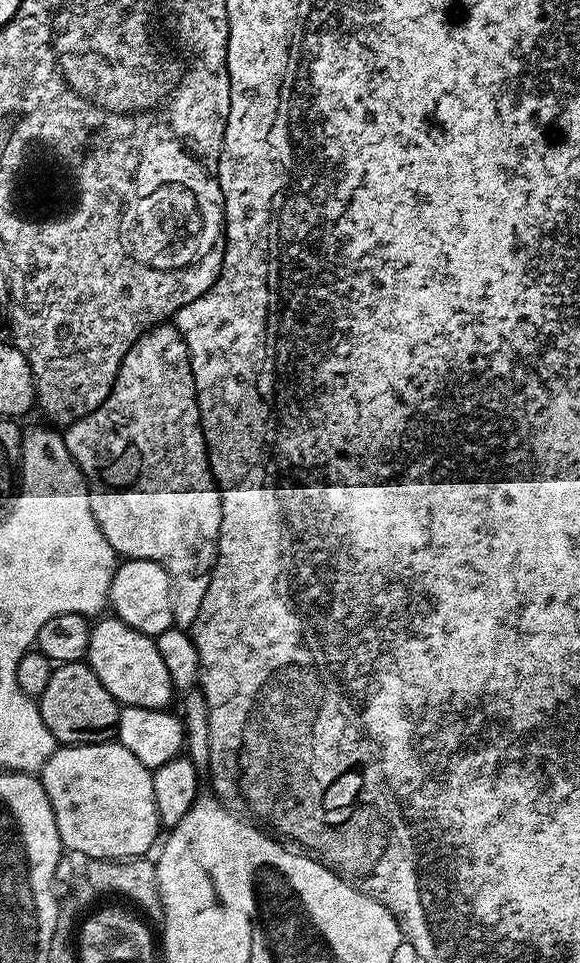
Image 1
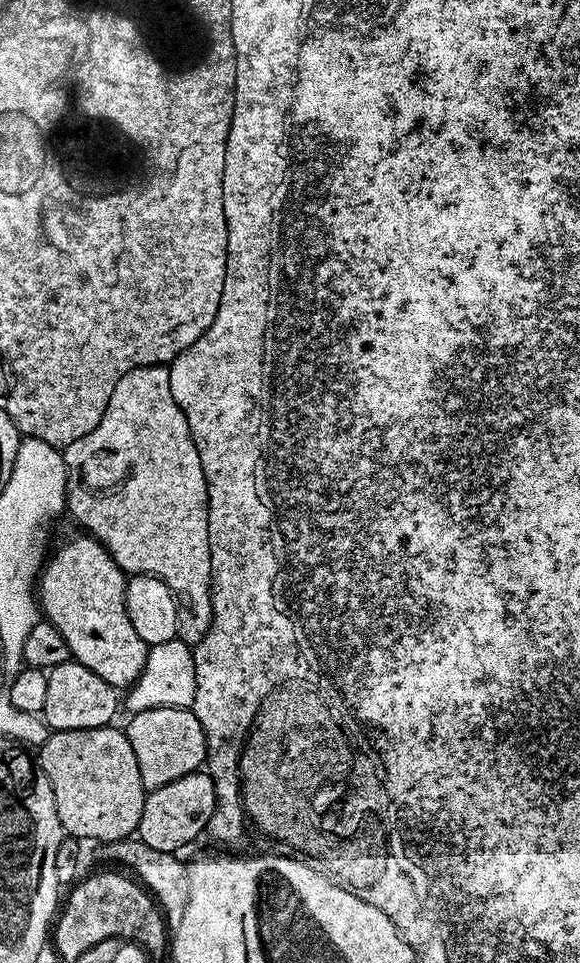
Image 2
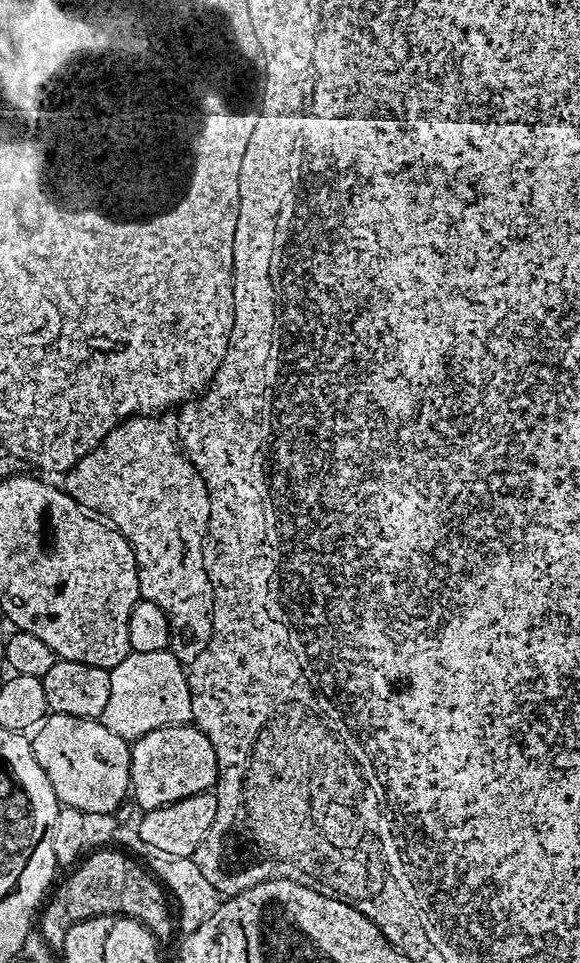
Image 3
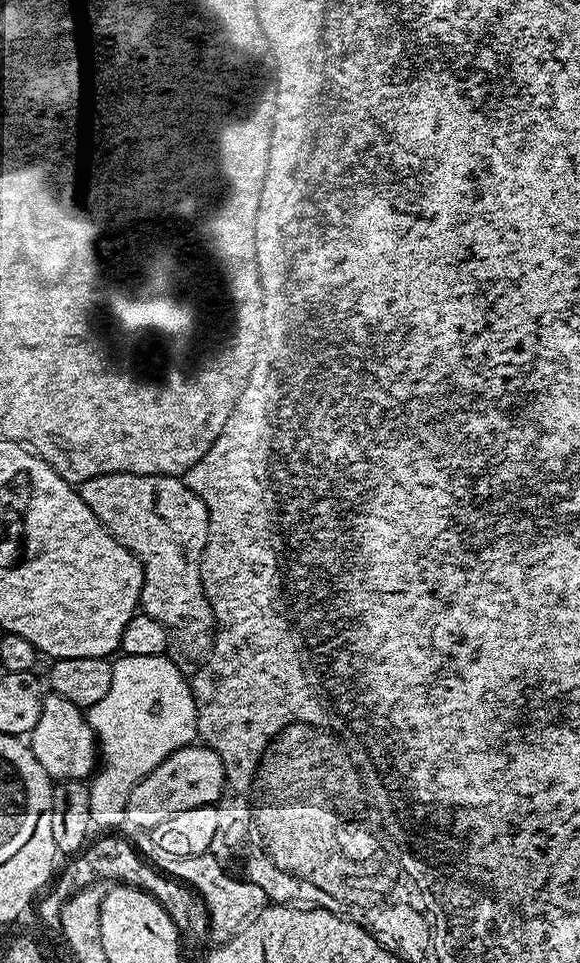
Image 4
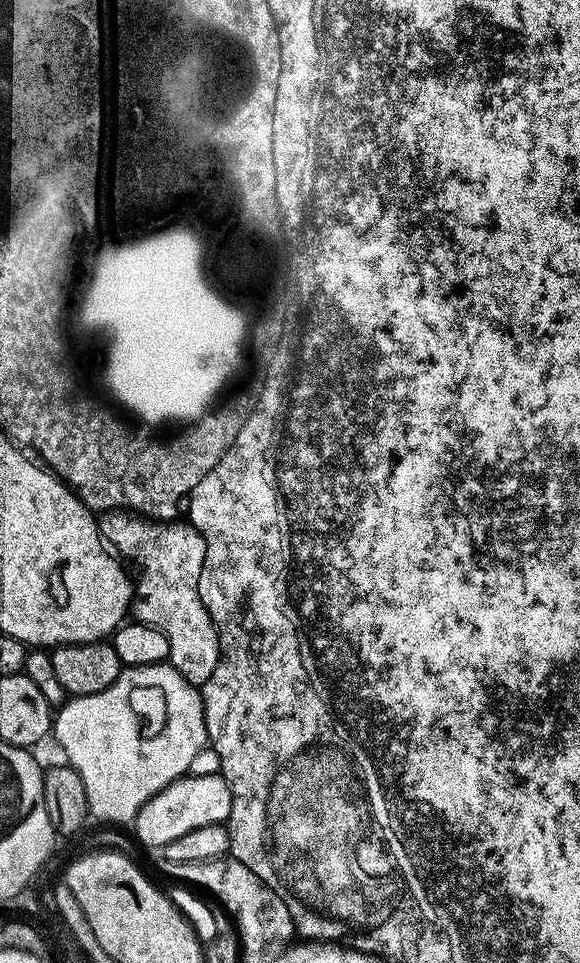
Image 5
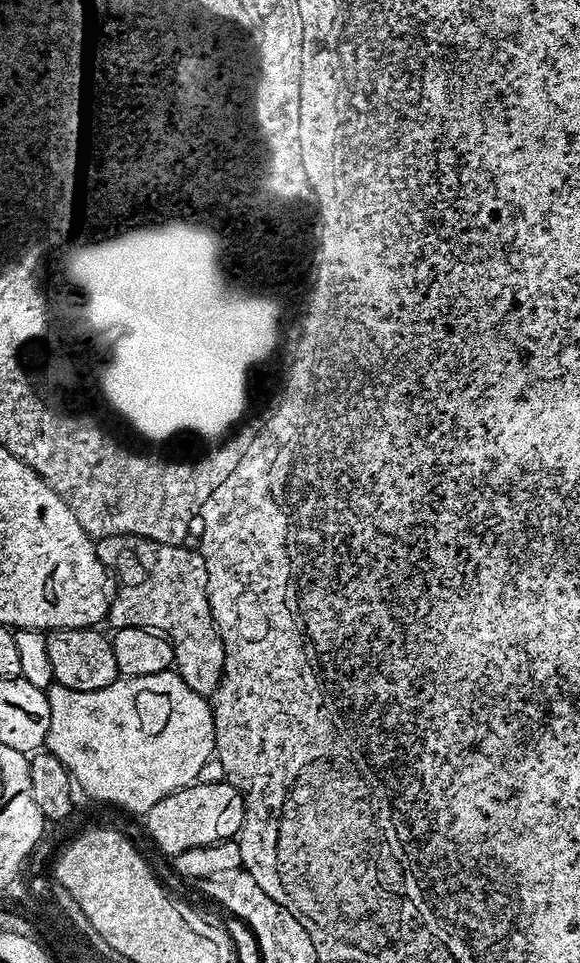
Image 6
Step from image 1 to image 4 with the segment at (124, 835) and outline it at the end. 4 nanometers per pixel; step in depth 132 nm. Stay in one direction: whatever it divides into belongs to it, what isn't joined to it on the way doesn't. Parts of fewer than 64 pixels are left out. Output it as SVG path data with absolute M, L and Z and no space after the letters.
M49 691L44 697L38 722L30 733L30 747L34 758L38 758L38 766L42 766L53 781L84 782L97 771L98 741L96 732L88 724L85 709L74 706L74 702L56 692Z

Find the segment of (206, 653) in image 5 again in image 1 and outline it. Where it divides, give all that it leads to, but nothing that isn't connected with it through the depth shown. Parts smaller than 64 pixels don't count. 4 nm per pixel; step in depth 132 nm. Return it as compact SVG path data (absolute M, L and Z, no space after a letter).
M165 322L143 332L138 338L138 342L134 342L134 346L130 346L106 402L102 402L102 406L98 406L98 410L94 410L89 416L83 416L82 419L67 425L63 429L62 435L66 442L66 450L70 450L74 462L80 467L80 473L84 475L90 485L90 510L94 514L102 534L106 534L106 542L110 542L117 557L124 560L153 560L167 570L172 591L170 610L173 625L185 630L191 629L194 618L198 618L198 610L202 610L202 598L206 598L206 586L210 586L212 567L216 565L216 547L222 526L222 502L220 501L221 491L216 479L212 477L212 468L208 464L208 451L204 441L204 431L200 425L200 404L196 387L193 384L190 353L185 346L183 336L177 331L175 325Z

